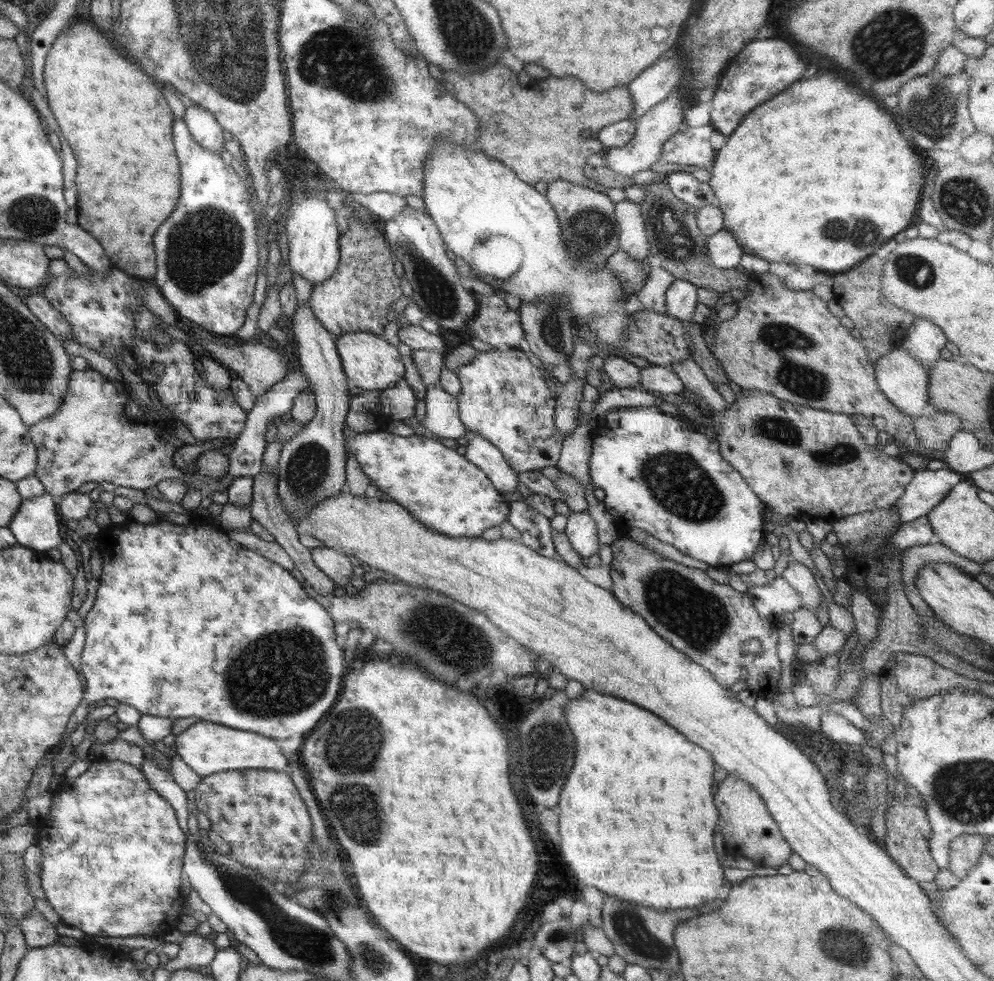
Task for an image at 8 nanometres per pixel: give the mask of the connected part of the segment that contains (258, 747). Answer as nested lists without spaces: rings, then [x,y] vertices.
[[[200,720],[176,735],[174,750],[180,758],[200,777],[215,775],[217,772],[268,769],[288,770],[289,761],[278,746],[279,741],[260,733],[246,732],[230,728],[228,725],[214,724]]]

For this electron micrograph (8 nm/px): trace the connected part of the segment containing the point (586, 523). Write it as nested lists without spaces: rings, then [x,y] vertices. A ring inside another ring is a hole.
[[[587,511],[574,512],[567,517],[563,530],[568,536],[573,549],[584,559],[594,556],[599,551],[598,528],[595,520]]]

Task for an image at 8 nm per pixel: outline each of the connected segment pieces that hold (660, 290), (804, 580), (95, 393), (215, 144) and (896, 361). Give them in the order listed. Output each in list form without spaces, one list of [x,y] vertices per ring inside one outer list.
[[[658,263],[650,268],[649,275],[645,280],[641,290],[636,292],[636,296],[642,302],[644,310],[652,311],[660,314],[668,314],[665,303],[665,292],[675,276],[672,276],[665,268],[662,268]]]
[[[792,559],[782,577],[800,594],[802,609],[818,612],[822,601],[822,592],[816,582],[816,576],[812,574],[810,569]]]
[[[75,370],[70,376],[70,386],[62,407],[42,422],[28,426],[31,440],[36,444],[38,452],[35,475],[42,481],[46,493],[60,498],[69,492],[75,492],[84,482],[108,481],[116,486],[142,491],[157,486],[162,480],[181,480],[185,484],[193,482],[190,474],[174,465],[173,456],[177,448],[161,437],[164,433],[174,435],[176,425],[183,424],[183,421],[174,415],[171,408],[165,406],[162,415],[155,409],[148,412],[148,408],[138,408],[126,391],[122,383],[108,380],[107,376],[95,370]]]
[[[198,105],[188,106],[181,120],[186,122],[188,129],[203,148],[222,154],[226,144],[224,129],[208,110]]]
[[[896,347],[880,357],[873,366],[876,382],[889,402],[900,408],[900,412],[916,420],[926,413],[930,405],[928,385],[929,371],[926,371],[915,358],[912,358],[902,347]]]

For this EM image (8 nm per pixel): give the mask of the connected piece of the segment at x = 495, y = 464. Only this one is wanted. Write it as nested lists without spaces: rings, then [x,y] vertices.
[[[467,430],[467,433],[472,436],[468,440],[468,445],[466,447],[466,453],[464,458],[469,460],[472,464],[475,464],[482,472],[486,473],[486,476],[490,479],[490,482],[502,493],[507,492],[518,492],[516,486],[518,484],[517,472],[506,462],[504,455],[494,444],[490,443],[483,436],[476,433],[472,433]]]

